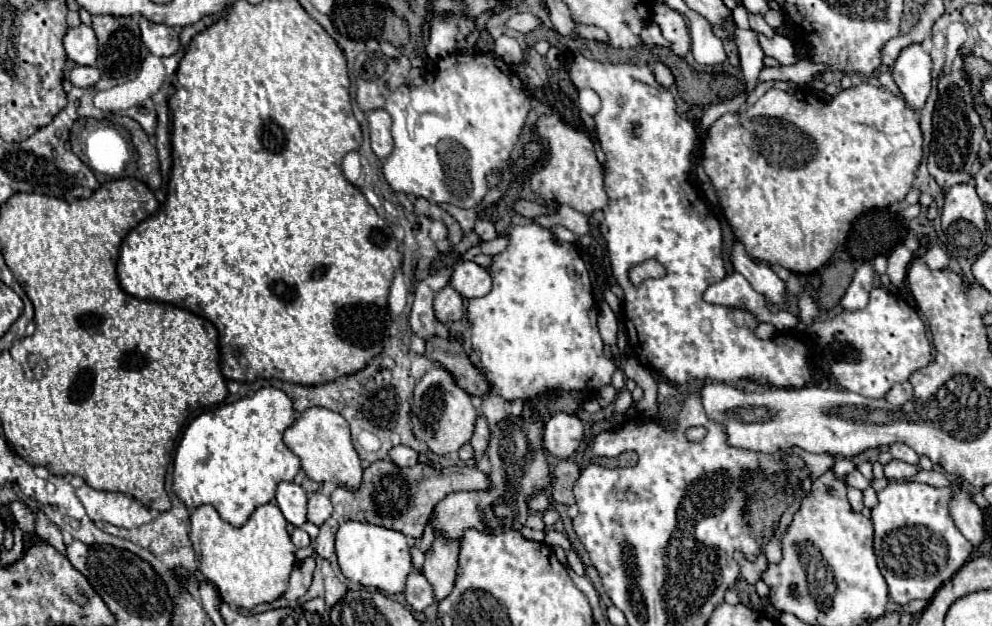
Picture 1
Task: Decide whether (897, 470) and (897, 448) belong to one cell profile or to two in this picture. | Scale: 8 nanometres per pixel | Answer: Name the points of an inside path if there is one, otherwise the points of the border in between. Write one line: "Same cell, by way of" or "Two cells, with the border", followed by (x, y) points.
Two cells, with the border (893, 458), (914, 465), (918, 464)

